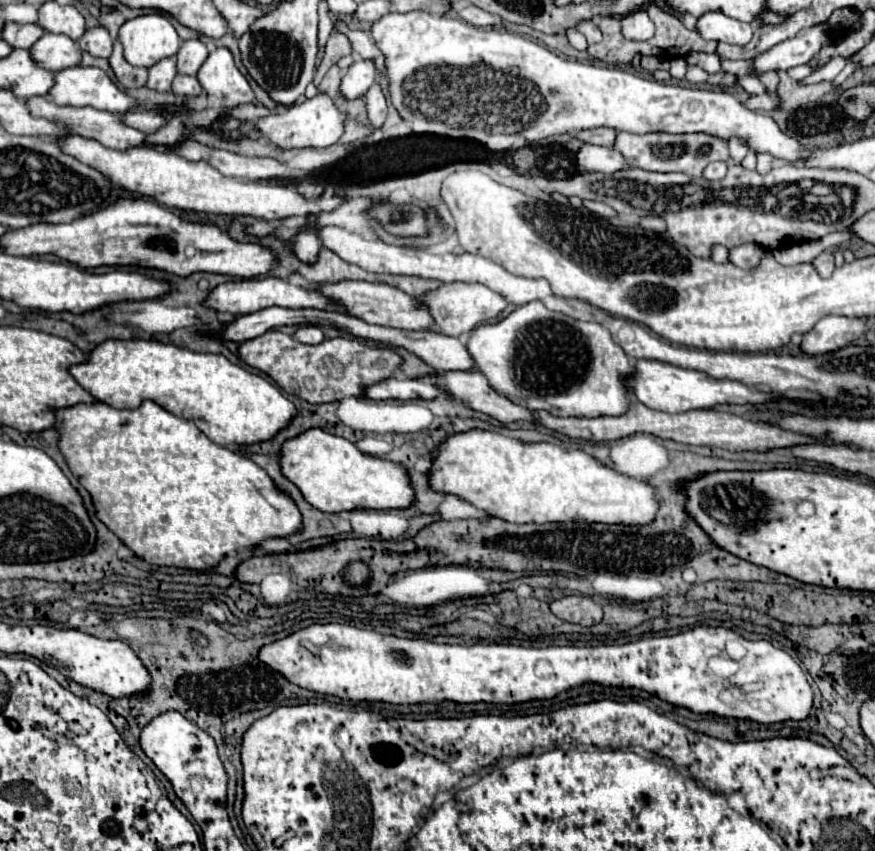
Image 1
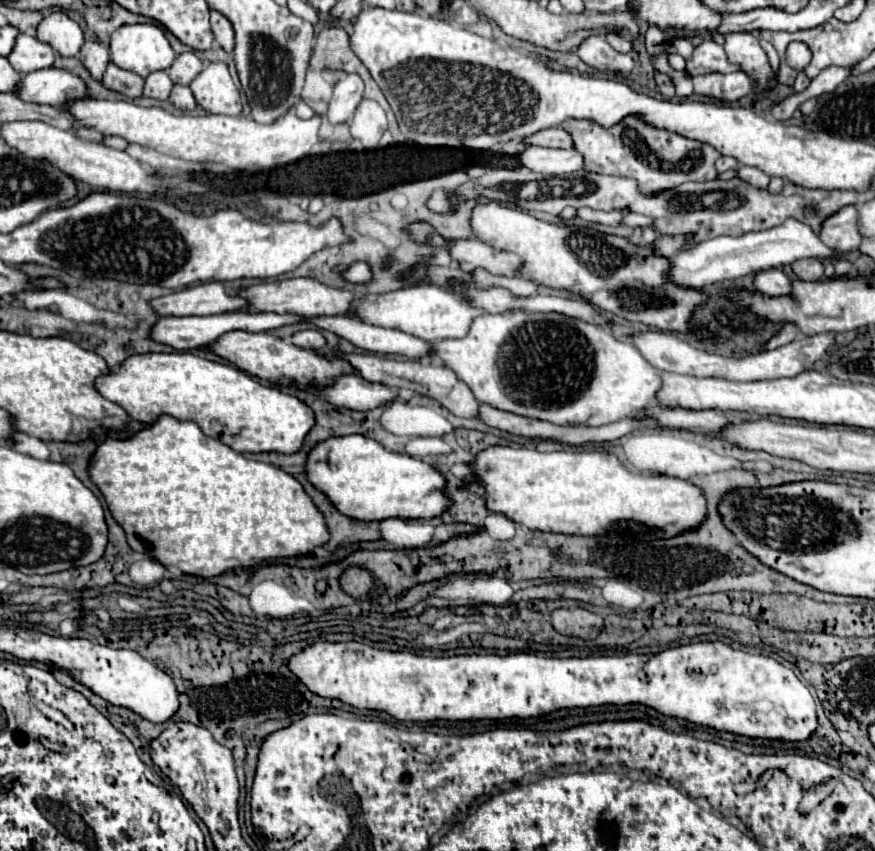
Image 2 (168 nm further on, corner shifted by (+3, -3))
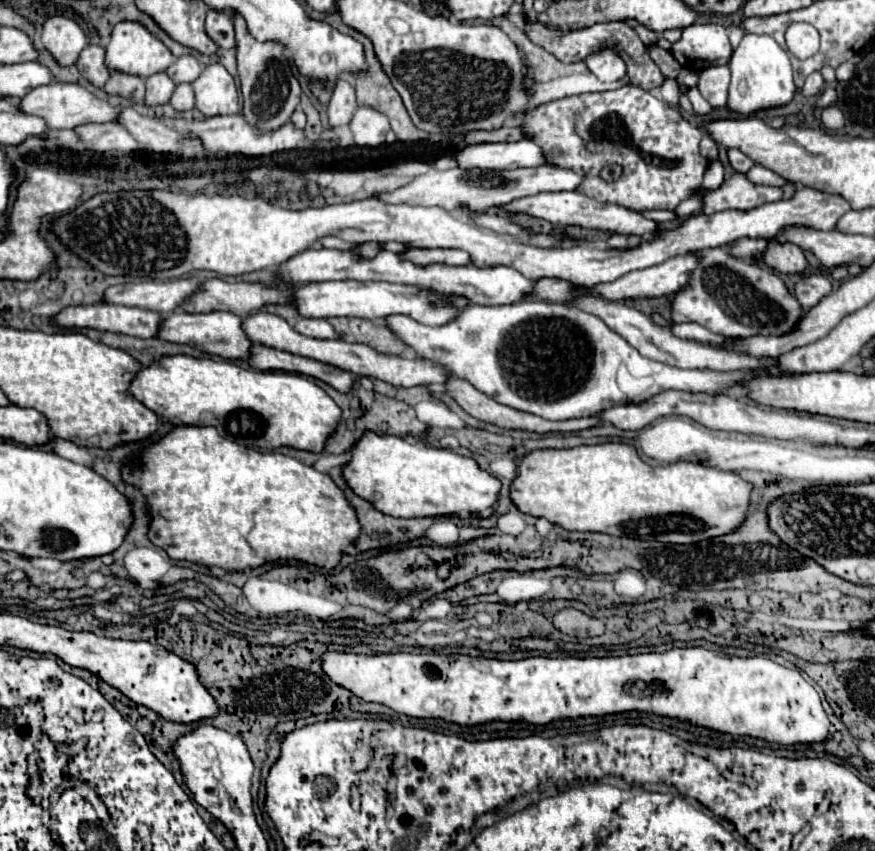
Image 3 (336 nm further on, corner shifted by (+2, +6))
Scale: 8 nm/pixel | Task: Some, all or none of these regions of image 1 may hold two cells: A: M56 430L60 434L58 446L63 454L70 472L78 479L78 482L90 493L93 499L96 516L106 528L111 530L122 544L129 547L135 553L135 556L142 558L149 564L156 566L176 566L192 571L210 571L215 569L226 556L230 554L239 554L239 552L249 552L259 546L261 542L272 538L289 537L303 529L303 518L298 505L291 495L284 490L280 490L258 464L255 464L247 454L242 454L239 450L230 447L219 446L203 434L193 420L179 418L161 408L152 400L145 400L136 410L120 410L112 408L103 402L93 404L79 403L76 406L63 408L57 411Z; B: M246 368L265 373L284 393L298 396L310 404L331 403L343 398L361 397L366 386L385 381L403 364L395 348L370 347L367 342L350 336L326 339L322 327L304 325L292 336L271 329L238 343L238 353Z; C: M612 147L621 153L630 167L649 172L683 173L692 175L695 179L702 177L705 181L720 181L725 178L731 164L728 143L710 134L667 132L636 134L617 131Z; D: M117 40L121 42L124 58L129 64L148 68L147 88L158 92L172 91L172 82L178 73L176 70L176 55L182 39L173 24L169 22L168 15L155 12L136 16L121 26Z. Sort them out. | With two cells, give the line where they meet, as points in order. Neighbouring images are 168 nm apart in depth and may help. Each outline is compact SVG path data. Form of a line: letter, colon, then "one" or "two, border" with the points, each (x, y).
A: one
B: two, border (292, 336), (294, 339), (307, 344), (316, 344), (326, 339)
C: two, border (729, 162), (727, 160), (711, 161), (702, 171), (702, 176)
D: two, border (175, 57), (169, 56), (160, 59), (148, 68)

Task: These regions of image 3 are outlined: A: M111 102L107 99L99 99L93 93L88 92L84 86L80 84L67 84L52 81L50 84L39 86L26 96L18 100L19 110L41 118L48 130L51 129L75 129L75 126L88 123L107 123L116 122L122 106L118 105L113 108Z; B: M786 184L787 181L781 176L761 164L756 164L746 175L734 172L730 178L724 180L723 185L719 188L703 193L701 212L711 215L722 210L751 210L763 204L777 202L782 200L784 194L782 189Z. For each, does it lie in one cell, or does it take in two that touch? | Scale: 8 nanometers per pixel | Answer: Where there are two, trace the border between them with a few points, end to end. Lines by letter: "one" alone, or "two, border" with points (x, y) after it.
A: one
B: two, border (746, 175), (754, 183), (782, 188)

